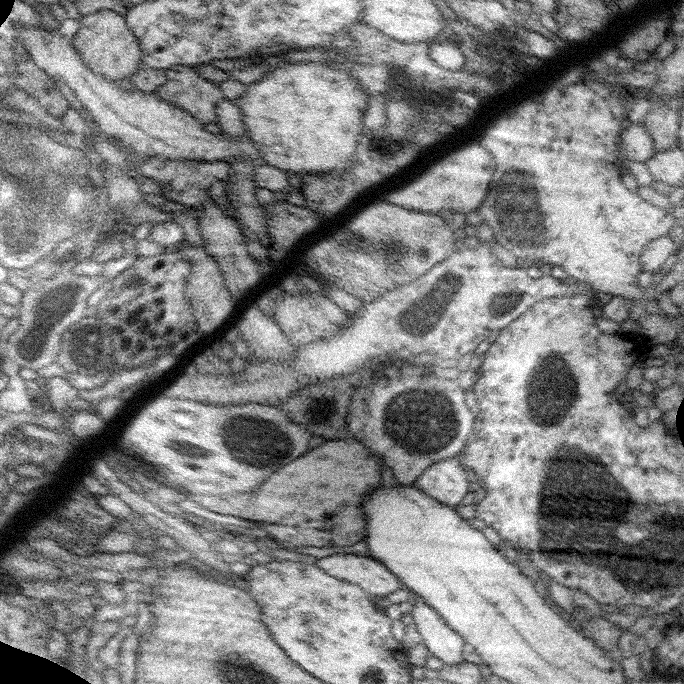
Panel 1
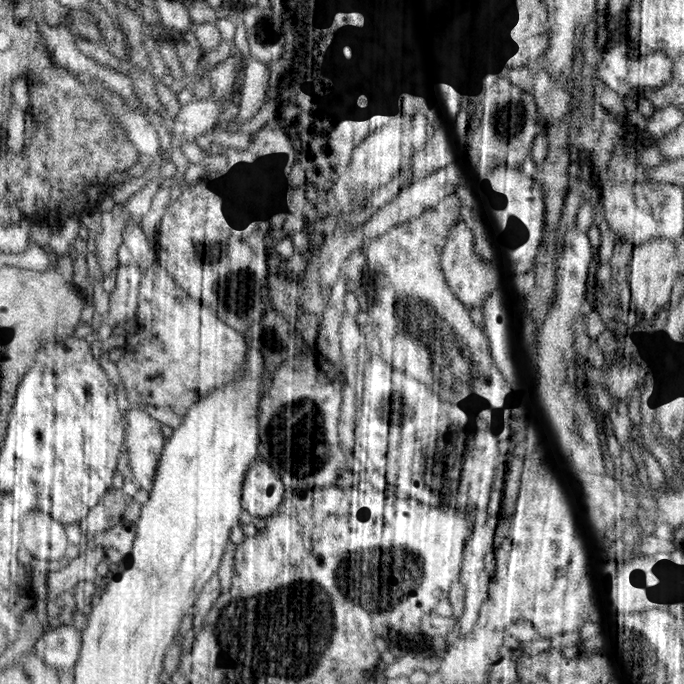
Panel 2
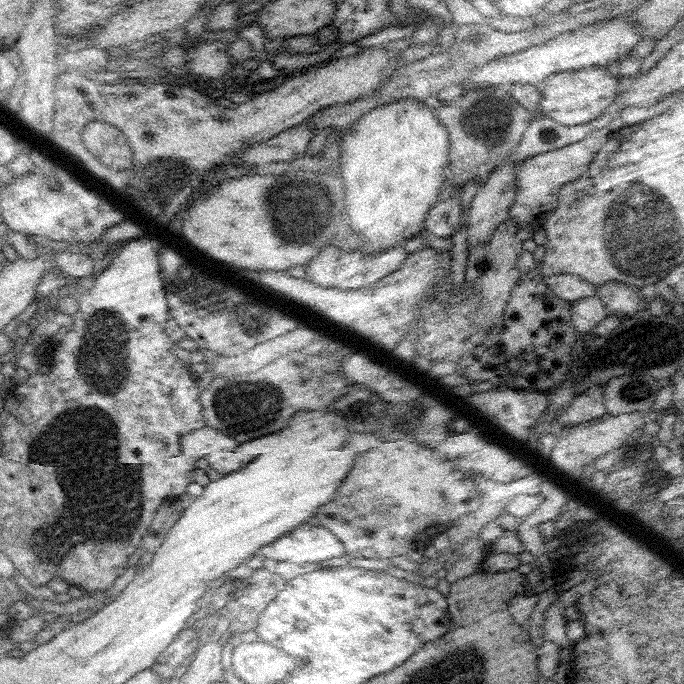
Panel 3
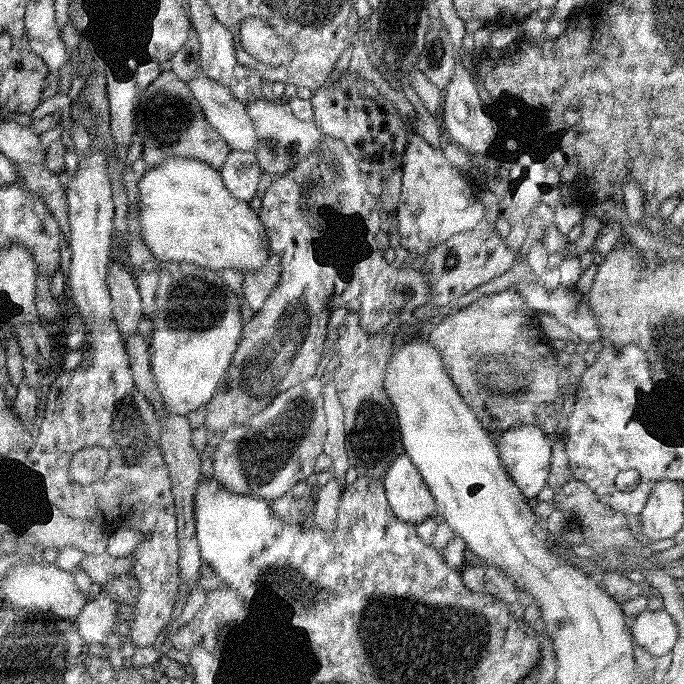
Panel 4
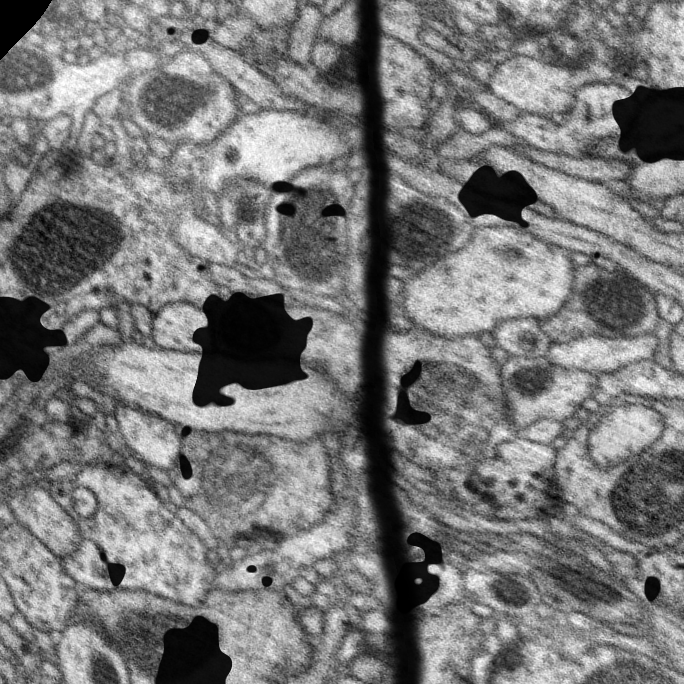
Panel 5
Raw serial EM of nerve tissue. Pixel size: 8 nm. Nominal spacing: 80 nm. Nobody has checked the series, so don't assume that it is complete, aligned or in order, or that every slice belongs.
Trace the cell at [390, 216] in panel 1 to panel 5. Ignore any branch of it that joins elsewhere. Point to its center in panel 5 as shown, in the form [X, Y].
[433, 396]

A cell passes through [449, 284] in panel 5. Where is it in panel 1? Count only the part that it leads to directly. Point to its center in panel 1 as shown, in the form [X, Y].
[302, 116]

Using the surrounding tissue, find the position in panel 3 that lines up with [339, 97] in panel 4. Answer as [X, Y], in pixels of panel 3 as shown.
[549, 300]

